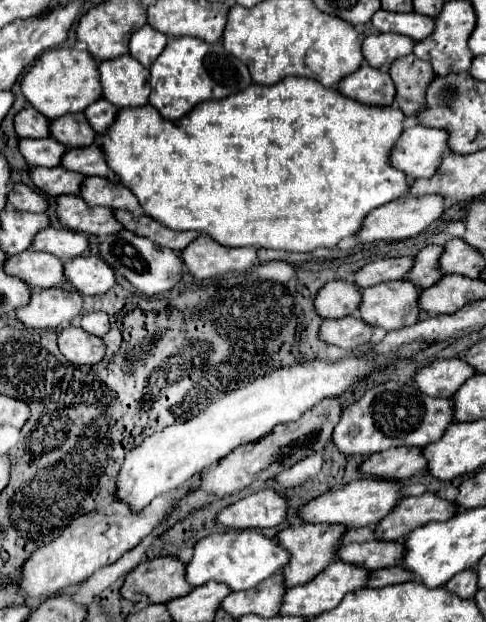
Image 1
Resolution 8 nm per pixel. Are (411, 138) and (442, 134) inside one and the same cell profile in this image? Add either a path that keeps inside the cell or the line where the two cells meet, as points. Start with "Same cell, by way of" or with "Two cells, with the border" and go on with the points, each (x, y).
Same cell, by way of (426, 133)

